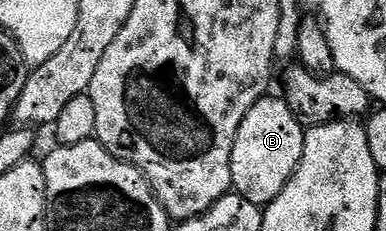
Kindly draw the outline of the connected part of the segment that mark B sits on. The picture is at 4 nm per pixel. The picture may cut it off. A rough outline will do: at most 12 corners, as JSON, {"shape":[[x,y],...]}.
{"shape":[[260,98],[232,145],[233,190],[265,208],[300,165],[304,125]]}

